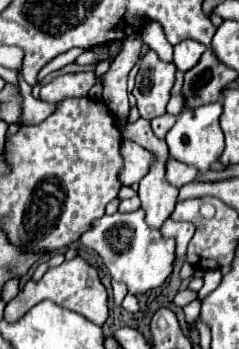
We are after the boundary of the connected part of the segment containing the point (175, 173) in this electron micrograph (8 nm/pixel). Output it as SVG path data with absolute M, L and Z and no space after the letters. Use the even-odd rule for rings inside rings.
M170 159L166 165L166 179L174 185L174 187L182 187L190 181L194 181L198 175L198 169L194 169L192 165L180 163L176 159Z

